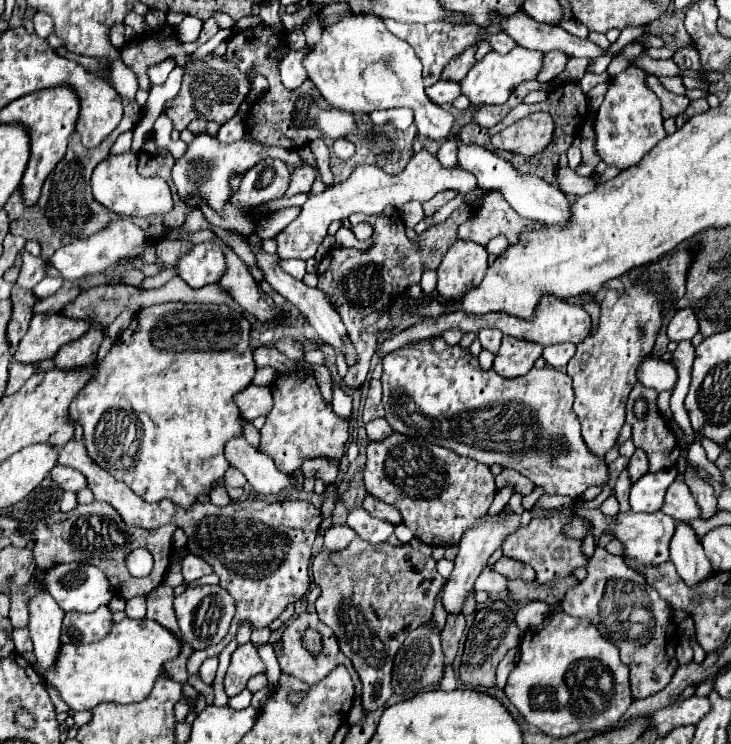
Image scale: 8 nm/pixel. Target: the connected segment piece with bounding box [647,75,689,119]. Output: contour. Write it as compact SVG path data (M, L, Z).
M649 75L647 77L647 85L655 91L655 95L661 99L661 105L663 105L663 119L669 119L669 117L677 117L681 113L685 113L687 105L689 105L689 99L687 97L679 97L671 91L667 91L661 83L659 83L659 77L657 75Z

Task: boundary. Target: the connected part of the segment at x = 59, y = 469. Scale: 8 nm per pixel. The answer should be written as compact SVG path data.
M55 465L51 469L51 475L53 479L65 489L65 491L81 491L87 487L87 481L83 477L83 473L75 471L75 469L69 469L69 467L63 467L63 465Z

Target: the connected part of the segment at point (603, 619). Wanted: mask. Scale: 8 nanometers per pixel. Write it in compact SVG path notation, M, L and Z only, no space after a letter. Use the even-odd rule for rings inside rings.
M578 509L577 514L587 518L593 525L594 553L587 567L587 577L573 589L567 591L563 599L563 611L573 617L587 617L601 635L615 643L621 651L621 661L631 669L631 695L633 699L643 699L661 691L677 669L675 659L675 631L669 617L671 607L657 595L657 591L631 569L623 557L609 555L597 544L607 526L614 522L616 516L605 516L599 509ZM673 649L673 655L669 655Z

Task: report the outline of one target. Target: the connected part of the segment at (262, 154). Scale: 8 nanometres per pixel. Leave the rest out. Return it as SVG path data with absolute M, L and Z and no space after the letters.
M209 133L197 135L197 139L189 145L185 157L181 157L181 159L175 163L173 173L171 173L173 183L175 183L175 187L177 187L177 191L179 191L179 195L181 195L181 199L189 199L191 195L199 195L199 193L201 193L201 197L203 197L213 209L221 211L223 203L231 197L229 177L231 177L233 173L243 173L243 171L251 169L249 163L251 163L253 157L257 157L257 163L259 163L261 159L265 159L265 157L279 157L281 161L285 162L287 165L292 165L292 167L301 163L301 158L296 149L283 149L283 147L269 147L269 149L267 149L267 147L261 147L261 145L255 145L255 147L251 147L251 145L255 145L255 143L245 141L245 139L223 145L223 143L217 141L217 137L213 137L213 135L209 135Z

